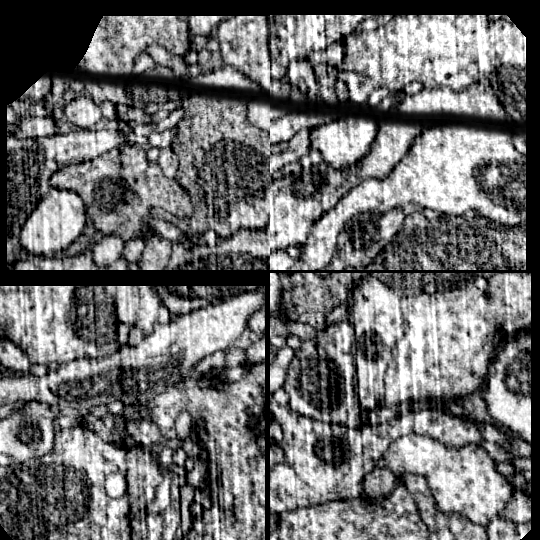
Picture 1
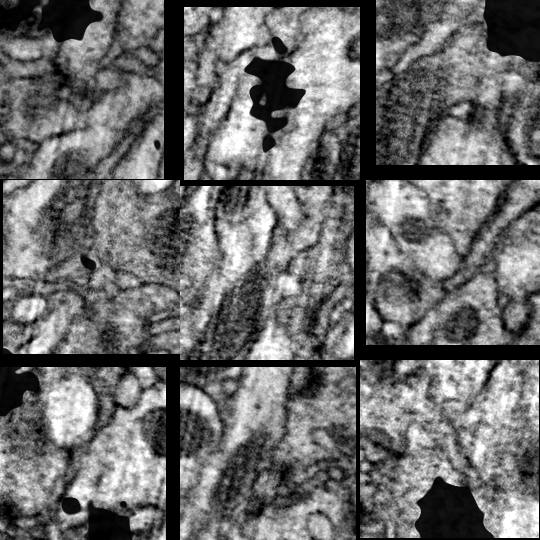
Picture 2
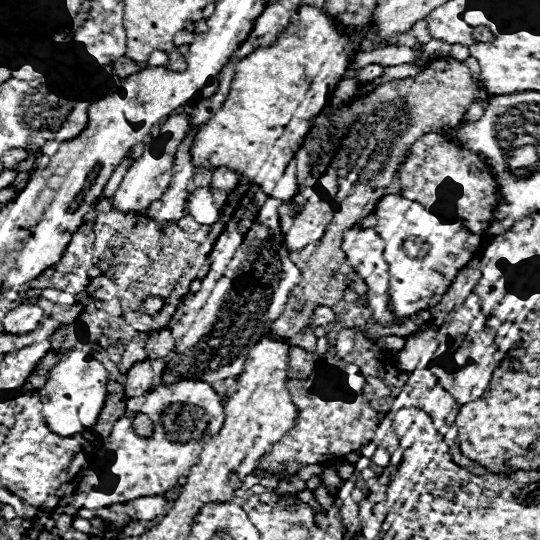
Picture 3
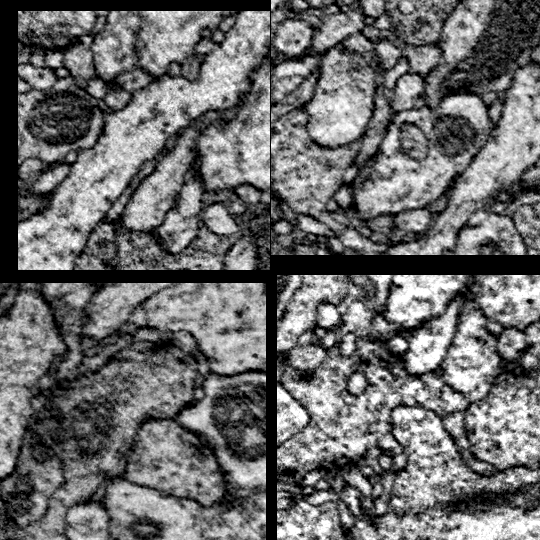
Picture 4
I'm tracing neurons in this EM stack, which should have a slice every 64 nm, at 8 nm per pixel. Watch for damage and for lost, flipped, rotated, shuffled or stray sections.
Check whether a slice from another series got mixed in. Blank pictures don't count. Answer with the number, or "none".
none

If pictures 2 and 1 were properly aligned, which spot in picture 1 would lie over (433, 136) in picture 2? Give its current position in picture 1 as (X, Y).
(448, 287)

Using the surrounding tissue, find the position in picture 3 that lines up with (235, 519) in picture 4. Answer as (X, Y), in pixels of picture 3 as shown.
(509, 237)

